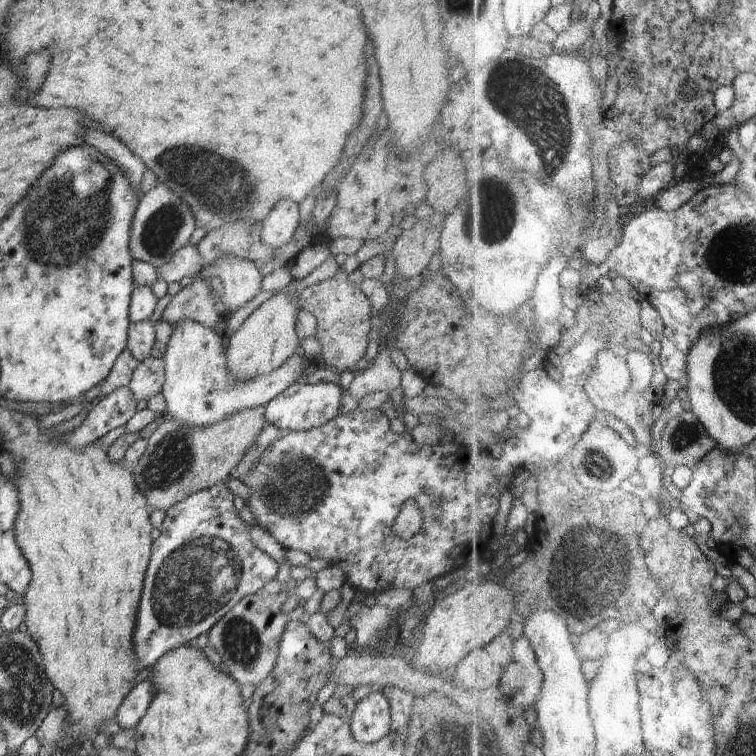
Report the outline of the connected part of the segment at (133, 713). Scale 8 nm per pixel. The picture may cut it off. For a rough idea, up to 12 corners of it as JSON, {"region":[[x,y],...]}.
{"region":[[146,679],[135,685],[116,710],[122,730],[136,727],[154,696]]}

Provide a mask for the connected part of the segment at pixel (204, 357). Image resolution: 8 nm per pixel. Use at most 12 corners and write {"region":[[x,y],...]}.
{"region":[[174,324],[163,417],[206,428],[265,406],[306,369],[297,351],[264,376],[228,372],[225,337]]}

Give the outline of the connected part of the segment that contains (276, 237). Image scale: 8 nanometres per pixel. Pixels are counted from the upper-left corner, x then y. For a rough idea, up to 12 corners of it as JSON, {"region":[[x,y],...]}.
{"region":[[284,198],[261,222],[262,242],[282,248],[300,220],[298,204]]}

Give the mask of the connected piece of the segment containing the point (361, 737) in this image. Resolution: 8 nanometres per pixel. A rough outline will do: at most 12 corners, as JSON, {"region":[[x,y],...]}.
{"region":[[380,689],[358,701],[349,719],[354,740],[374,744],[391,732]]}

